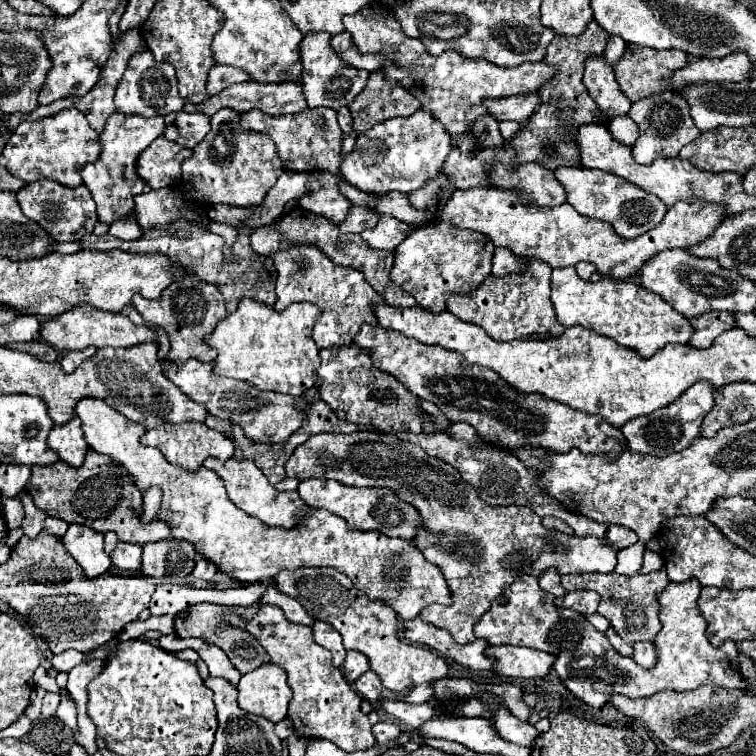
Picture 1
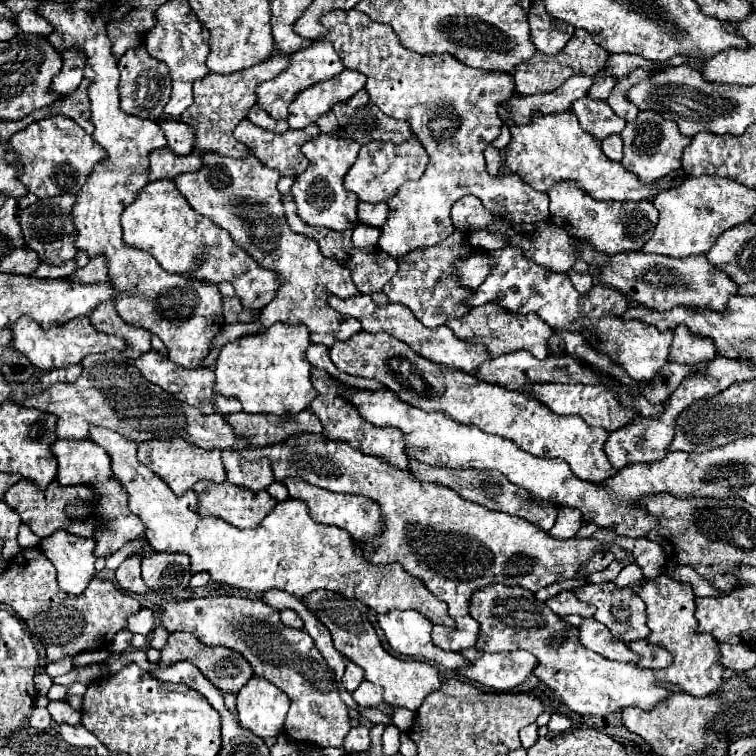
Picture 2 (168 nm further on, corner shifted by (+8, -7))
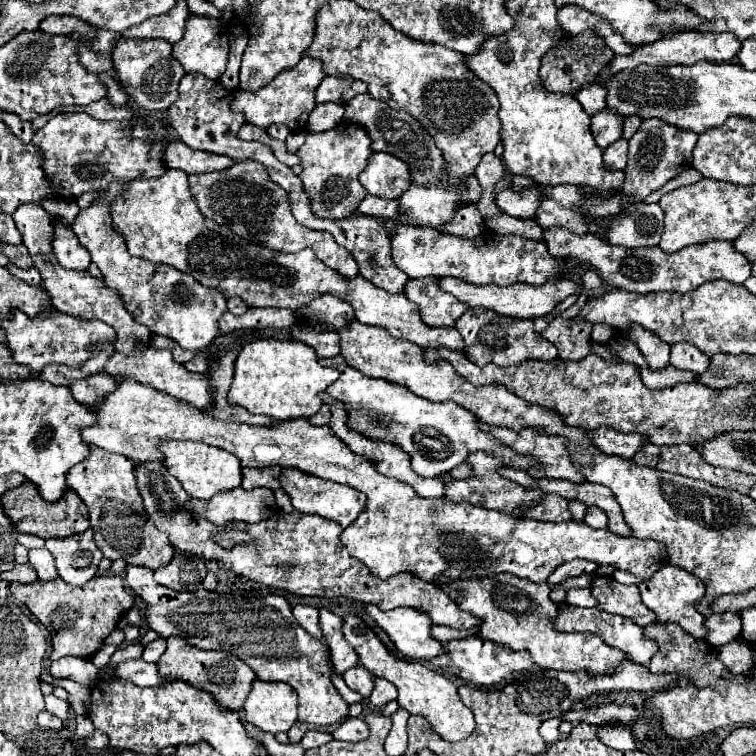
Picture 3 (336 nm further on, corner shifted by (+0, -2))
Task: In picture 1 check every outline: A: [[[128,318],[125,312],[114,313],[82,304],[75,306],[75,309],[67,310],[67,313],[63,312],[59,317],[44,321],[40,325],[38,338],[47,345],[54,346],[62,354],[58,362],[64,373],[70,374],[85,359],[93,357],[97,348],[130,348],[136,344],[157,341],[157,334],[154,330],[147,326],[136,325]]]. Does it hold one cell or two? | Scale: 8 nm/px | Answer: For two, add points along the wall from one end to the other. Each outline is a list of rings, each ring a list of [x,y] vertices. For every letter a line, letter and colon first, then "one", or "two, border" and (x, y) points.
A: two, border (96, 348), (90, 345), (81, 350), (68, 350), (61, 353)

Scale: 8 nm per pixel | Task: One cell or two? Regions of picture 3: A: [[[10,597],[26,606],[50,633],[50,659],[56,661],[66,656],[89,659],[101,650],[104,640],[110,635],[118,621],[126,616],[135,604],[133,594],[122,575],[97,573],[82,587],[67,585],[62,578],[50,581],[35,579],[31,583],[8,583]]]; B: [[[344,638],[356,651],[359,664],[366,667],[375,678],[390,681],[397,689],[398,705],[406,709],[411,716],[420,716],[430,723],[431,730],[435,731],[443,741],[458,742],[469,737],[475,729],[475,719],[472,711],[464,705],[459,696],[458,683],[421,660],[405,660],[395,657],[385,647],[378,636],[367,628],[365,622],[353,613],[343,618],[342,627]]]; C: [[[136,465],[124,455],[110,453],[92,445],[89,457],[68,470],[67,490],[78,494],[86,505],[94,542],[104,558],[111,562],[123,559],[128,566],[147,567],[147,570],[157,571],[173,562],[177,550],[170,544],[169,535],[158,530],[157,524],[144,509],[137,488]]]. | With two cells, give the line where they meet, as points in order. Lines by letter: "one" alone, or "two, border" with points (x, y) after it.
A: one
B: one
C: one

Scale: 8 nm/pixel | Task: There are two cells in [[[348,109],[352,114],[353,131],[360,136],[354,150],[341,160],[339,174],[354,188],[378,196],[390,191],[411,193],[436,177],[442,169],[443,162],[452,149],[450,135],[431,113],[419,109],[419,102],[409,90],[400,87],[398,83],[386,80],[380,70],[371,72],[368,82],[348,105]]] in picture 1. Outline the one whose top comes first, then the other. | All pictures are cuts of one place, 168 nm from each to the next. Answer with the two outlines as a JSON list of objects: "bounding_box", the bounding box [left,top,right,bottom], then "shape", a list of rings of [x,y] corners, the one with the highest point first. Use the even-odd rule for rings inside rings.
[{"bounding_box":[348,70,419,135],"shape":[[[380,70],[371,72],[368,82],[348,105],[353,131],[359,135],[387,119],[409,117],[419,110],[419,102],[398,83],[386,80]]]},{"bounding_box":[339,109,451,196],"shape":[[[419,109],[409,117],[387,119],[361,134],[354,150],[341,160],[339,174],[354,188],[373,195],[381,196],[390,191],[411,193],[436,177],[451,149],[451,138],[443,125],[431,113]]]}]

